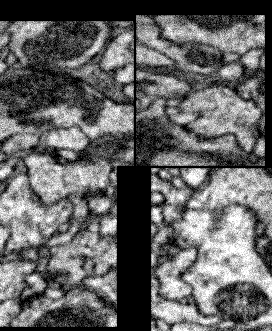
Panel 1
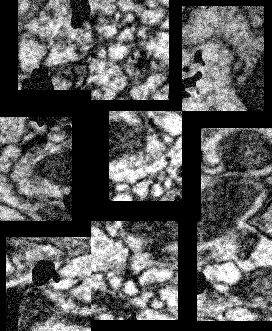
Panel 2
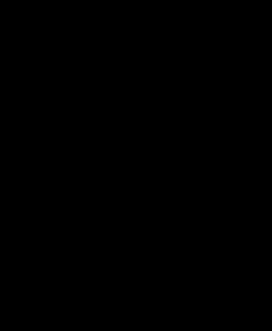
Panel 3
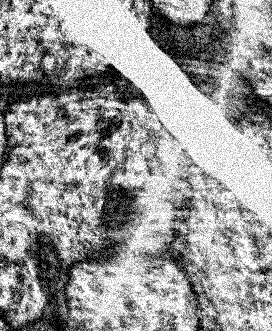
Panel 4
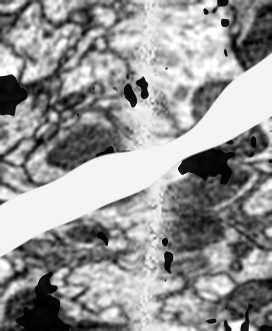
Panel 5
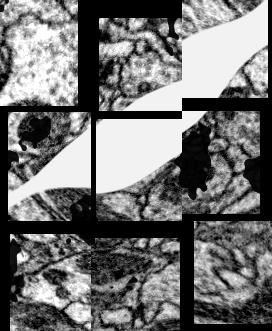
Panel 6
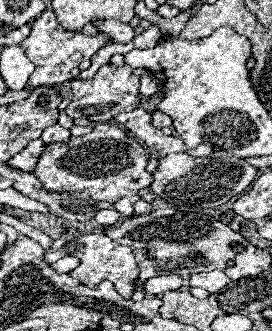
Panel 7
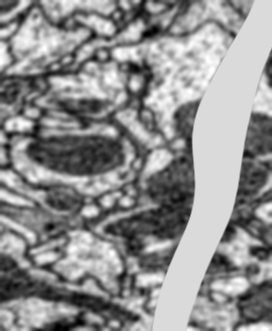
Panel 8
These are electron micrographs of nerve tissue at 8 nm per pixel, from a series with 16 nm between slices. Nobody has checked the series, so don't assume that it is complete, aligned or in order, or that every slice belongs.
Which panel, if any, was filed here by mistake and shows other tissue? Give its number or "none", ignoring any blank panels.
4

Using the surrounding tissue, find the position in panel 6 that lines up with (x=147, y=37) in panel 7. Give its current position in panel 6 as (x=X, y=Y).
(x=115, y=29)

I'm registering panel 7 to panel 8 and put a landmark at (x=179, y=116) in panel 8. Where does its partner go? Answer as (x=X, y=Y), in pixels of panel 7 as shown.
(x=204, y=123)

